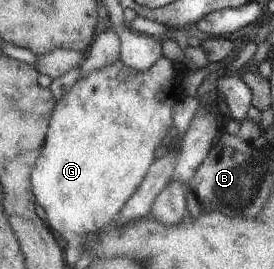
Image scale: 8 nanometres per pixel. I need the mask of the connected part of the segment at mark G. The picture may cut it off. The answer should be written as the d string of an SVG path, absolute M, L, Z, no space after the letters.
M161 55L146 71L139 72L125 65L117 58L111 64L102 66L97 70L92 70L88 75L78 77L69 90L66 90L61 97L55 101L55 104L50 108L46 131L42 145L39 149L39 154L32 166L29 182L30 191L34 201L43 208L45 212L45 222L47 226L52 228L52 233L56 236L61 236L63 239L79 238L81 236L91 235L96 231L101 231L107 228L110 222L114 220L119 209L125 204L125 201L135 192L137 185L143 180L145 171L149 165L155 160L155 148L161 144L161 139L166 135L166 130L172 126L172 108L175 103L182 97L181 81L183 75L188 71L188 68L181 71L176 71L175 63L163 55Z

